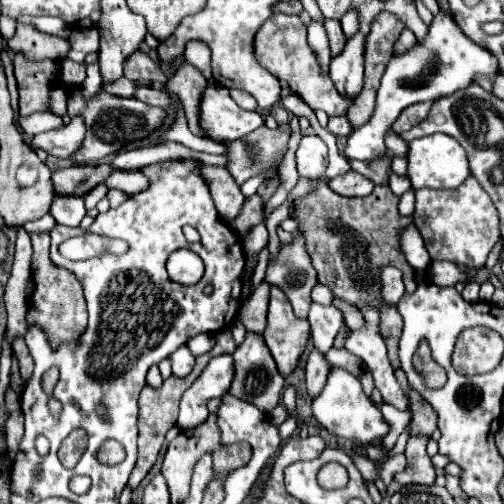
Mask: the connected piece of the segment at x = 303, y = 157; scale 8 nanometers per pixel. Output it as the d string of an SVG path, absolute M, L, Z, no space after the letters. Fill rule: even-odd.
M311 134L303 136L297 150L297 170L303 178L321 178L327 168L327 146L325 142Z

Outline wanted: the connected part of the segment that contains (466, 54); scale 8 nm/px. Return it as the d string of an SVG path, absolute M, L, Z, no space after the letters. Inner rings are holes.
M439 10L439 14L433 18L429 32L423 42L415 42L407 52L391 56L383 78L381 86L377 90L377 104L375 104L375 114L371 120L353 130L353 134L347 138L345 152L343 156L347 160L357 158L357 160L377 160L379 156L387 156L387 148L383 142L385 132L389 126L397 120L401 110L405 110L411 104L417 102L435 102L443 96L449 96L461 88L467 88L477 76L497 76L497 60L495 56L471 42L463 30L457 26L453 16L445 10Z

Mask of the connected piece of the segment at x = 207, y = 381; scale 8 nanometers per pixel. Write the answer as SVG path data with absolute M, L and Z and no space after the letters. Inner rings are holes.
M223 354L213 358L202 374L185 391L179 405L179 415L176 425L180 430L189 430L203 424L209 416L205 402L209 398L223 396L234 376L232 355Z

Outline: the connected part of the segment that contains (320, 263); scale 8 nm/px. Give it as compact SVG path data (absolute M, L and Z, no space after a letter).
M319 180L313 192L293 202L291 220L297 222L299 234L307 244L307 254L317 270L319 284L359 310L367 304L379 306L379 292L375 288L379 286L379 270L383 266L395 266L403 272L405 290L417 288L415 270L397 248L397 234L413 222L413 216L401 216L397 204L399 198L389 186L375 186L365 198L343 198L325 180Z

